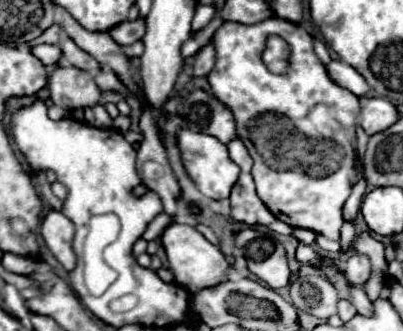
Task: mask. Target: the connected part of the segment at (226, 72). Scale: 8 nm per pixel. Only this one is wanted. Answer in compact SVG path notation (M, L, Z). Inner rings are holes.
M272 16L264 22L246 26L238 22L224 22L216 34L214 34L214 48L216 48L216 66L208 74L208 82L212 88L212 94L232 108L232 114L236 118L236 130L238 136L244 140L252 160L252 176L256 182L256 192L260 200L268 206L268 210L282 222L294 226L294 228L308 228L316 234L322 234L330 240L340 240L340 228L344 224L342 218L342 208L352 192L352 186L358 180L356 172L356 142L354 142L354 128L358 122L358 112L360 112L360 100L354 96L350 90L338 86L326 72L326 66L320 62L320 58L314 54L312 48L312 36L294 22L282 20L278 16ZM268 36L280 36L286 40L290 46L290 58L288 58L288 68L284 74L272 74L266 64L262 62L262 52L266 48ZM316 104L326 104L330 108L330 114L334 120L340 122L344 130L348 130L348 140L350 146L344 146L340 142L332 140L316 140L304 136L298 126L292 122L292 118L304 118Z

